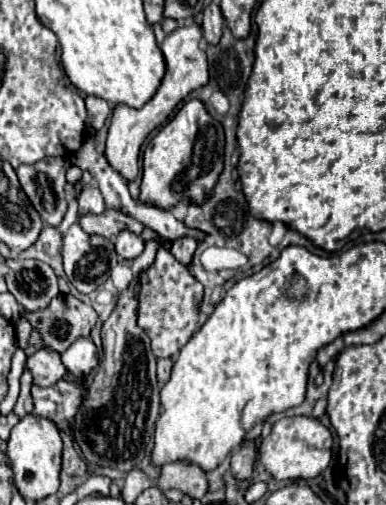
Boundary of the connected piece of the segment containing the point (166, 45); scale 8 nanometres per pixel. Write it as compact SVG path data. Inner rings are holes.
M197 22L185 24L177 30L173 30L171 34L165 36L165 40L161 42L161 52L167 60L167 72L165 78L159 86L159 90L155 92L155 96L141 108L129 108L125 104L117 106L113 110L113 120L109 126L109 136L107 136L107 160L109 164L125 178L125 180L133 180L139 172L139 150L141 144L145 142L145 138L159 126L165 124L169 114L175 110L175 106L191 92L197 90L201 86L205 86L209 82L209 68L207 68L207 56L205 52L199 48L199 42L203 38L203 30Z

